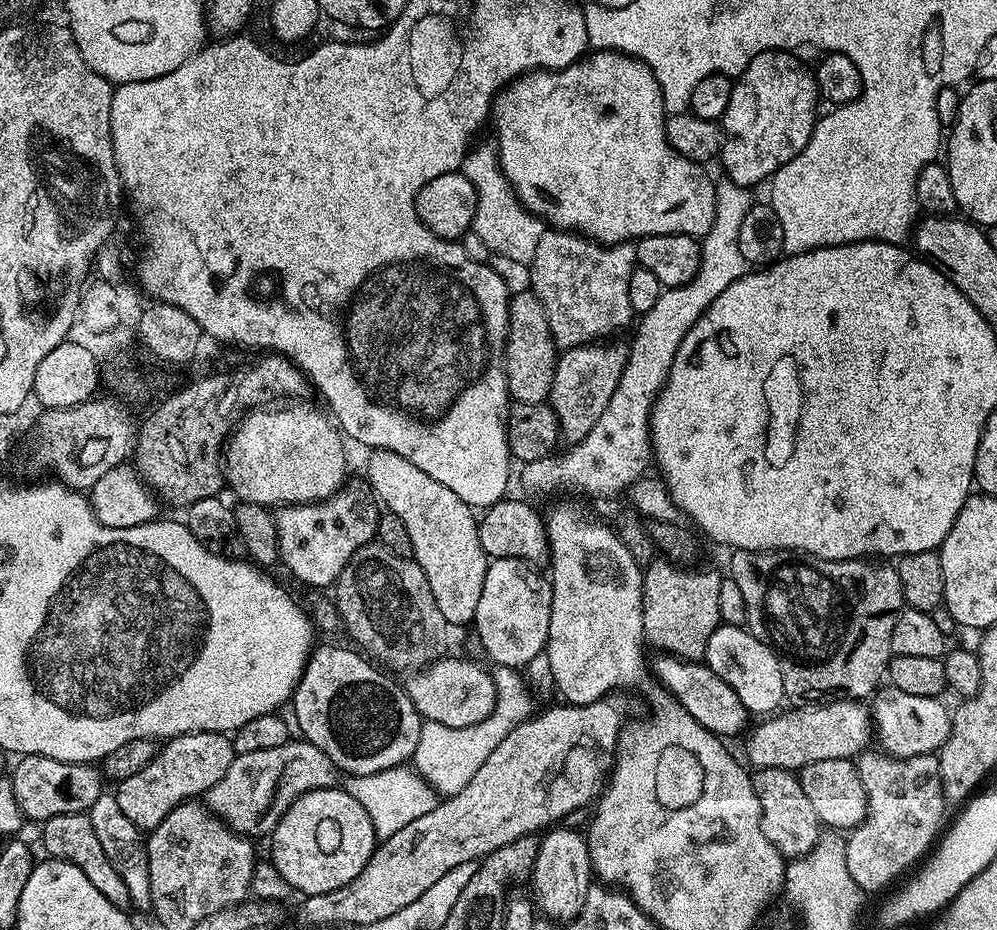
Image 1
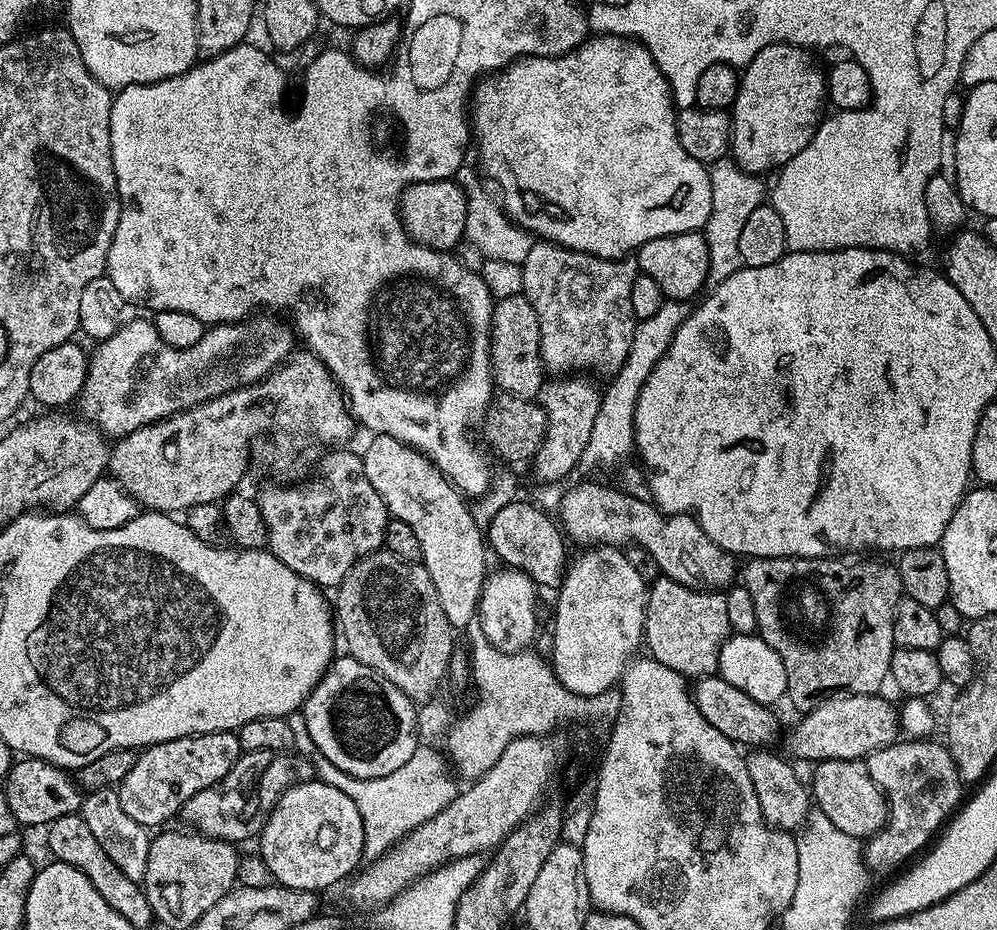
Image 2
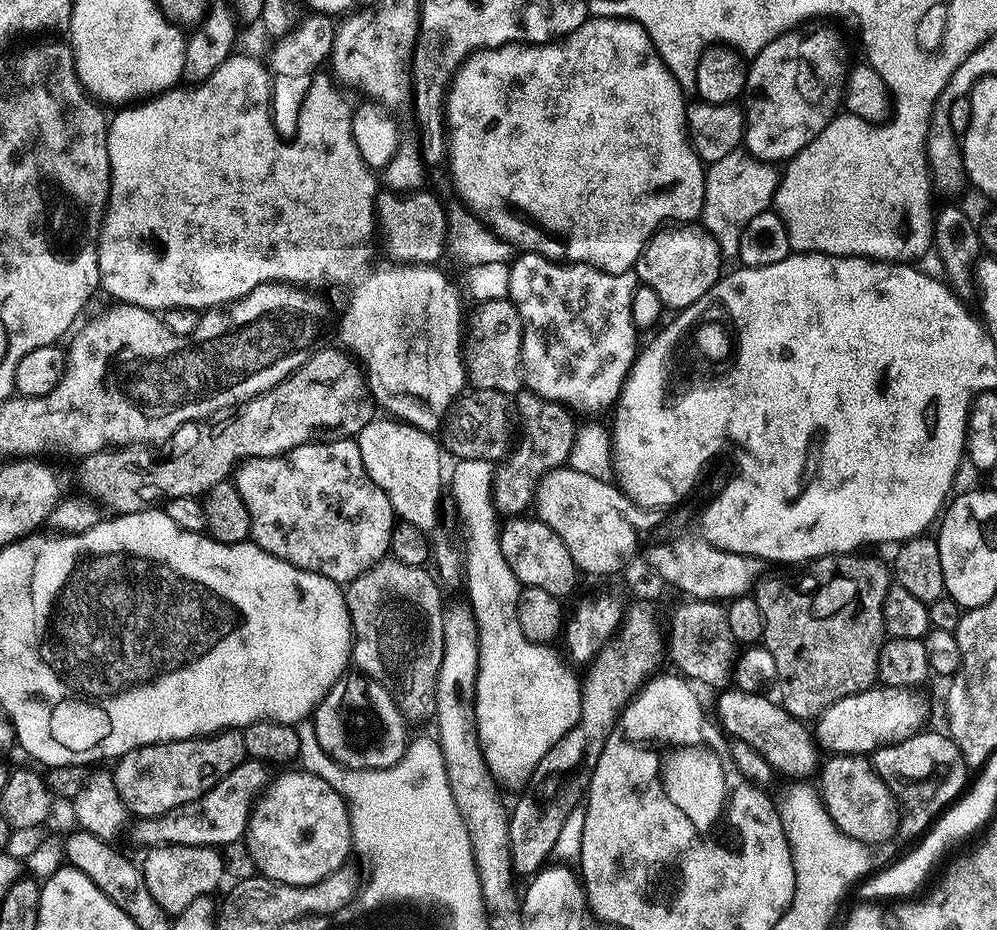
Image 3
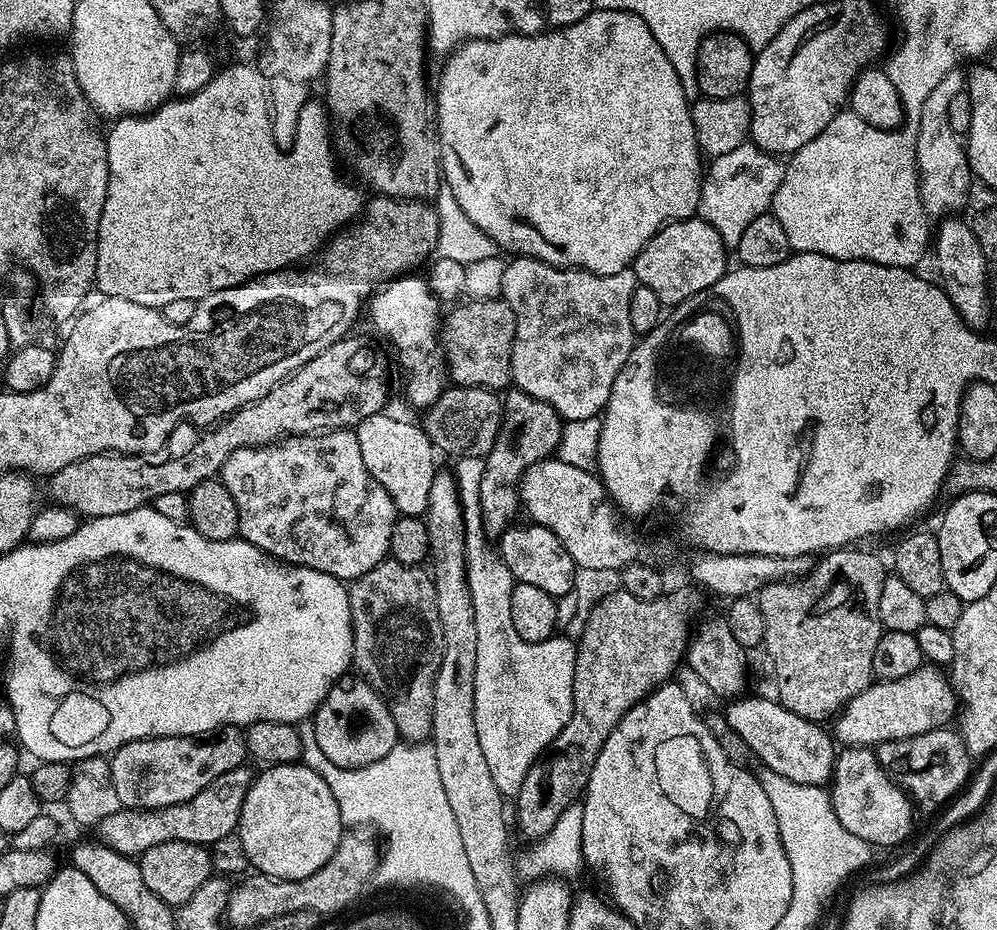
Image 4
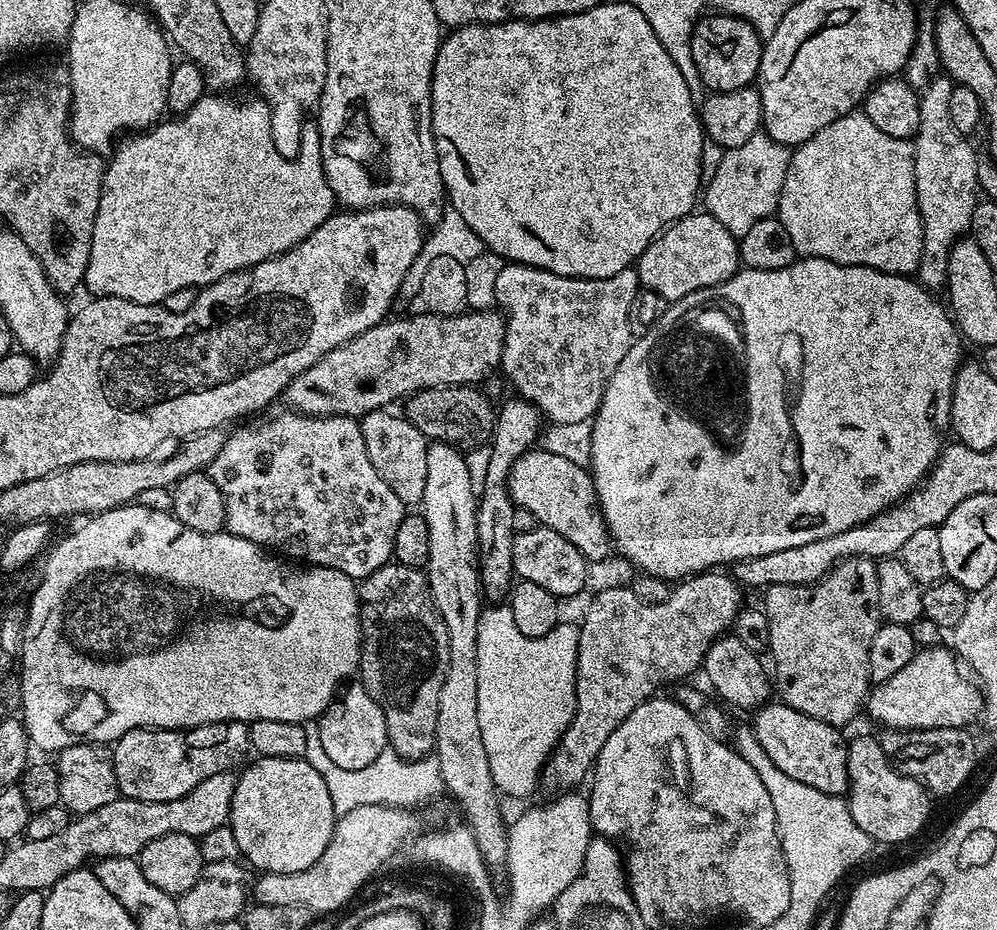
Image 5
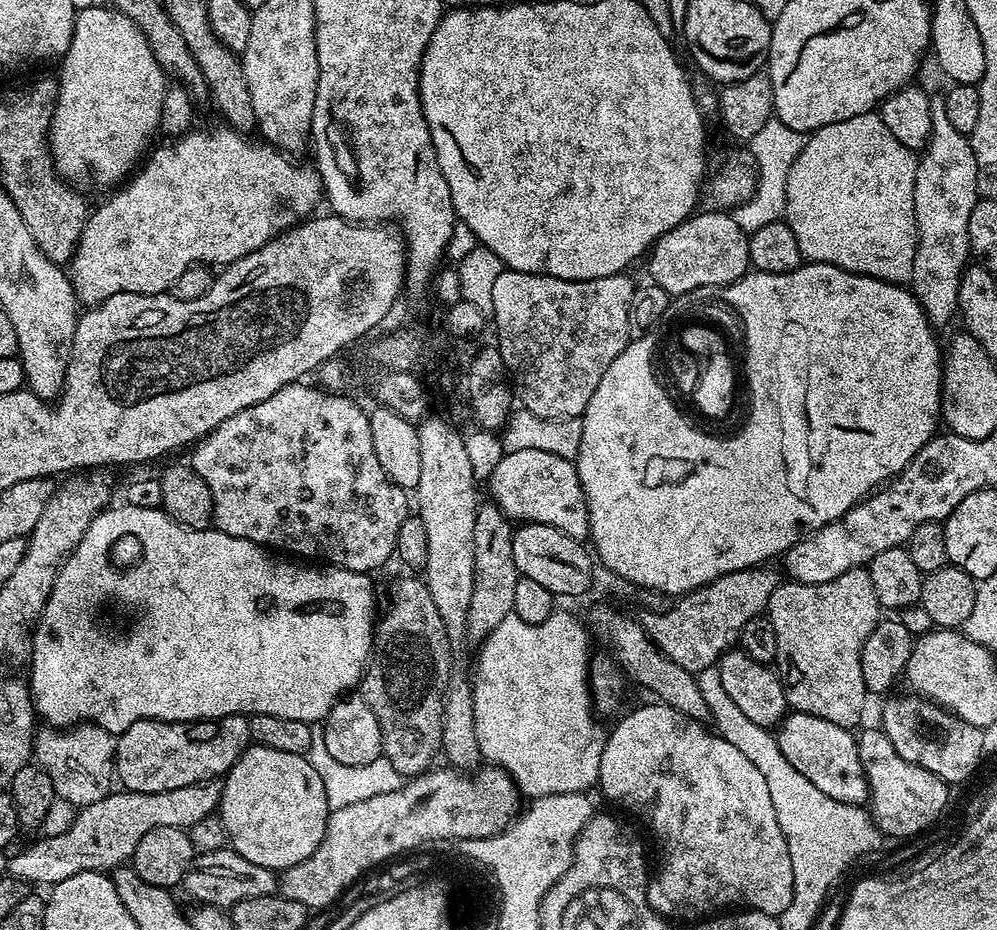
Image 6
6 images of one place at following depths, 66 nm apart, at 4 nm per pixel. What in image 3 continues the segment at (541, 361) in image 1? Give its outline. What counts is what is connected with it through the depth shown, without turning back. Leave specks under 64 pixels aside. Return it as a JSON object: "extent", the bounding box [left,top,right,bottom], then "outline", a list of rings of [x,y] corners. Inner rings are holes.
{"extent":[462,300,522,394],"outline":[[[486,300],[479,305],[476,313],[471,313],[466,328],[466,343],[462,355],[466,361],[466,376],[477,389],[489,388],[507,394],[515,394],[522,388],[520,351],[522,350],[522,318],[512,301]]]}

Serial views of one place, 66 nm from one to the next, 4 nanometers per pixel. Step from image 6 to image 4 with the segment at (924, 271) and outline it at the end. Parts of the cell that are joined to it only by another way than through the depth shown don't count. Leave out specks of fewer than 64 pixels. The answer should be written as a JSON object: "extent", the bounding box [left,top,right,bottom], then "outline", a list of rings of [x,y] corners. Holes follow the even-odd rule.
{"extent":[914,68,974,218],"outline":[[[952,68],[936,80],[932,89],[923,93],[914,135],[916,137],[916,170],[920,174],[920,197],[929,217],[948,218],[960,214],[974,185],[972,167],[968,165],[968,149],[961,133],[950,130],[950,102],[965,91],[966,76]]]}

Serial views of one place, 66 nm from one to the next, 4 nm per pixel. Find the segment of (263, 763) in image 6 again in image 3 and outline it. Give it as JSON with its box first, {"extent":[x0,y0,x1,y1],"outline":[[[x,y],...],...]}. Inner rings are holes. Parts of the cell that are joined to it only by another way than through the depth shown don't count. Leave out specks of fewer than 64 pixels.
{"extent":[246,770,353,884],"outline":[[[292,770],[281,771],[284,773],[277,780],[275,777],[253,804],[252,814],[248,818],[246,845],[259,875],[276,880],[280,884],[316,884],[334,870],[343,867],[346,852],[353,849],[348,806],[322,778],[303,770],[288,771]]]}

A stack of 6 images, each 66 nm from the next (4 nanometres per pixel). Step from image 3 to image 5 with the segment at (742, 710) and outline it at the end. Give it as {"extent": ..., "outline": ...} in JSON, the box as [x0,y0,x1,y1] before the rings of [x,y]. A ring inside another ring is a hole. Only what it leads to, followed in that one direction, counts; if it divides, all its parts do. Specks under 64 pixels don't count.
{"extent":[750,702,848,796],"outline":[[[769,702],[755,709],[754,716],[756,721],[751,721],[750,727],[762,750],[770,754],[770,760],[782,774],[790,774],[790,778],[798,778],[798,782],[806,782],[806,786],[822,790],[822,794],[844,796],[847,793],[848,745],[845,737],[840,737],[841,729],[818,722],[818,718],[810,718],[783,702]]]}

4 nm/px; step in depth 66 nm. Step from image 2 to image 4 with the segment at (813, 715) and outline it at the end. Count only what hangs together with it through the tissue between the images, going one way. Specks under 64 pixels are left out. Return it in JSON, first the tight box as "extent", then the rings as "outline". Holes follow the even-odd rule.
{"extent":[835,666,958,746],"outline":[[[921,666],[918,670],[914,670],[914,674],[906,674],[906,678],[869,684],[866,690],[862,690],[862,694],[855,696],[835,717],[835,739],[844,746],[875,746],[887,740],[909,740],[918,734],[926,734],[933,732],[935,728],[945,727],[949,723],[948,719],[952,715],[953,717],[957,715],[958,697],[951,679],[940,672],[943,671],[936,666]]]}

